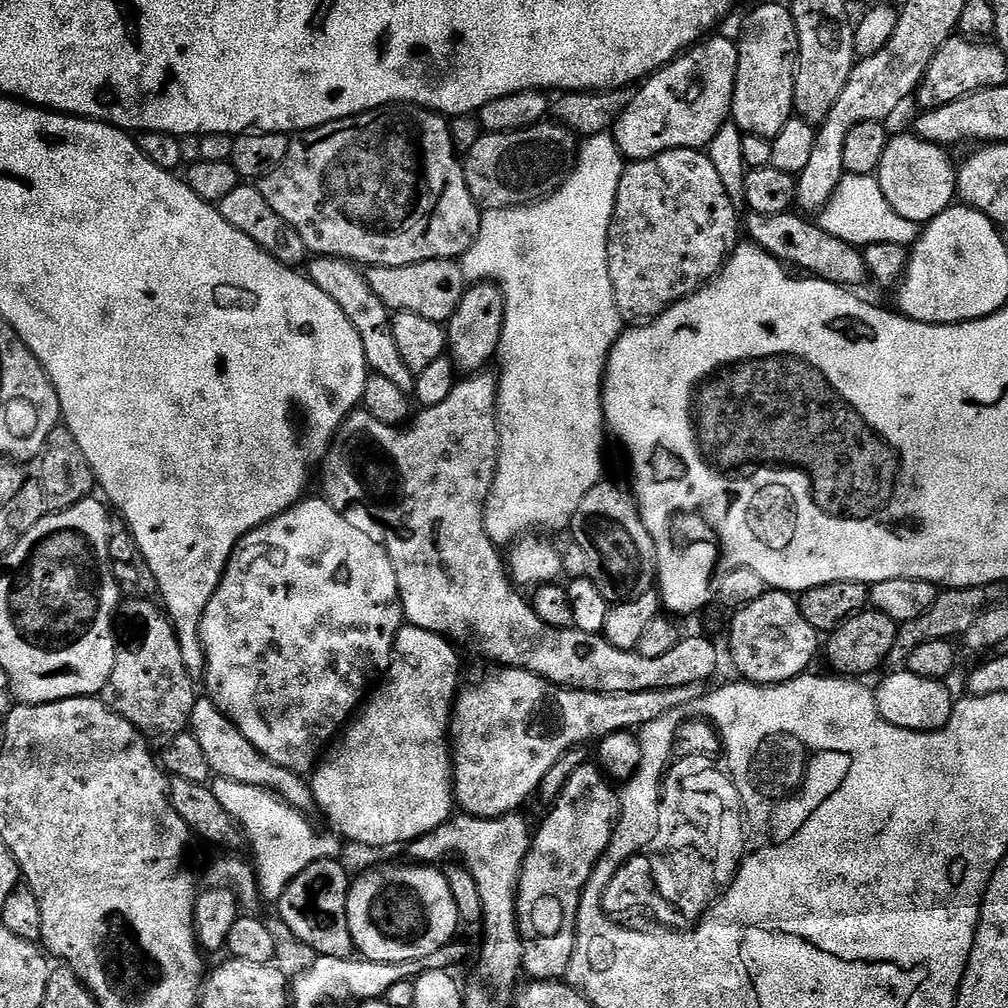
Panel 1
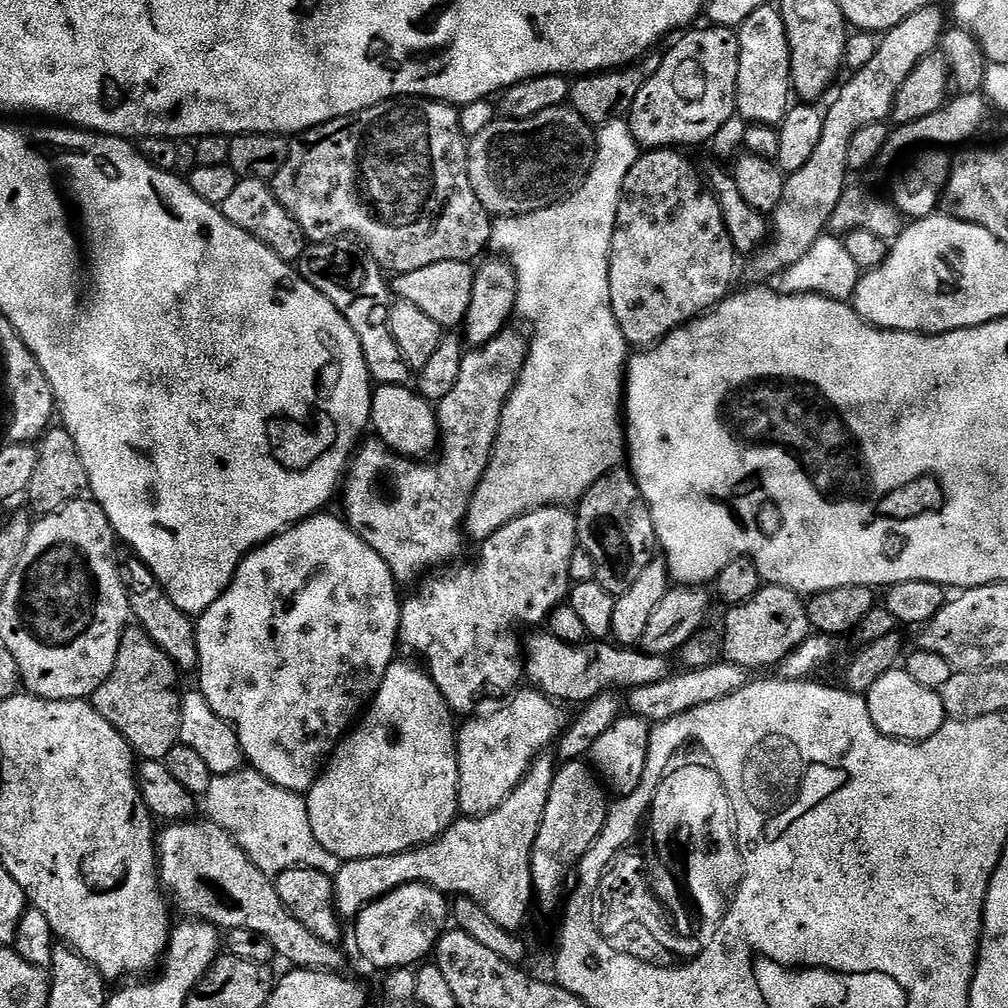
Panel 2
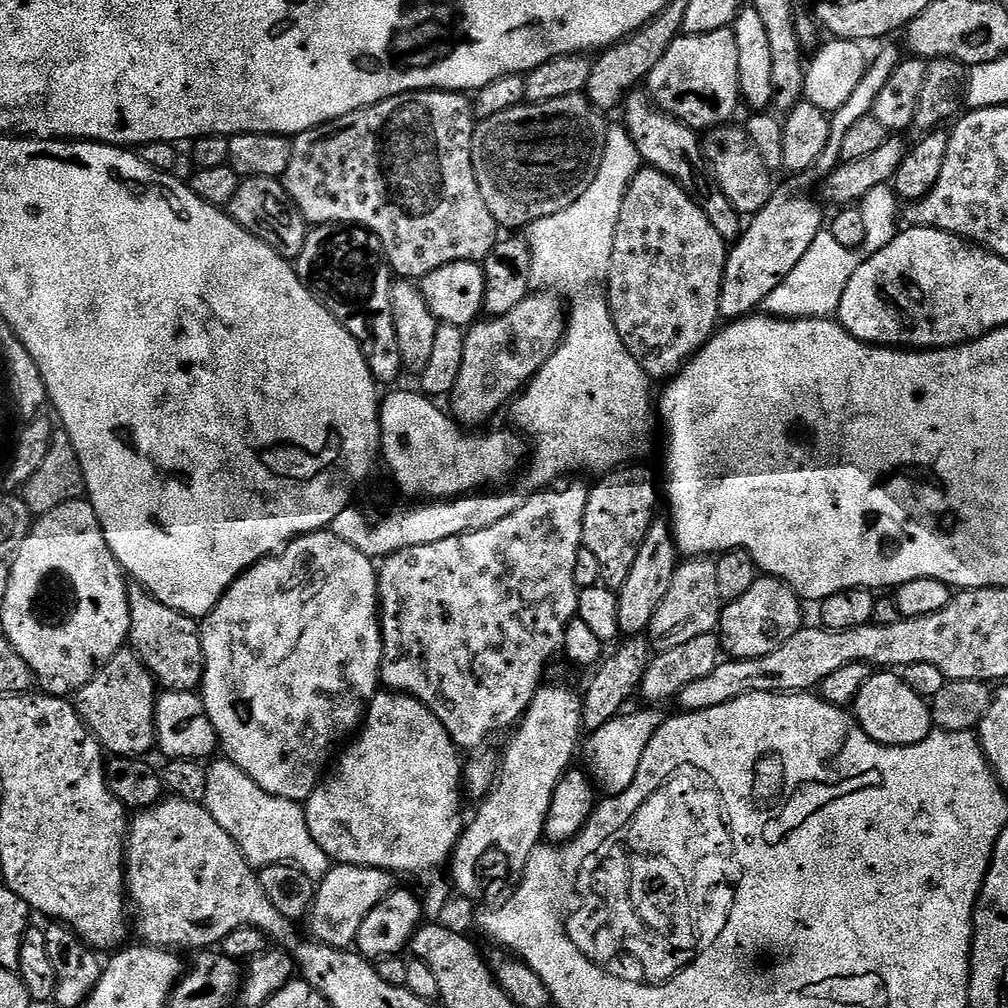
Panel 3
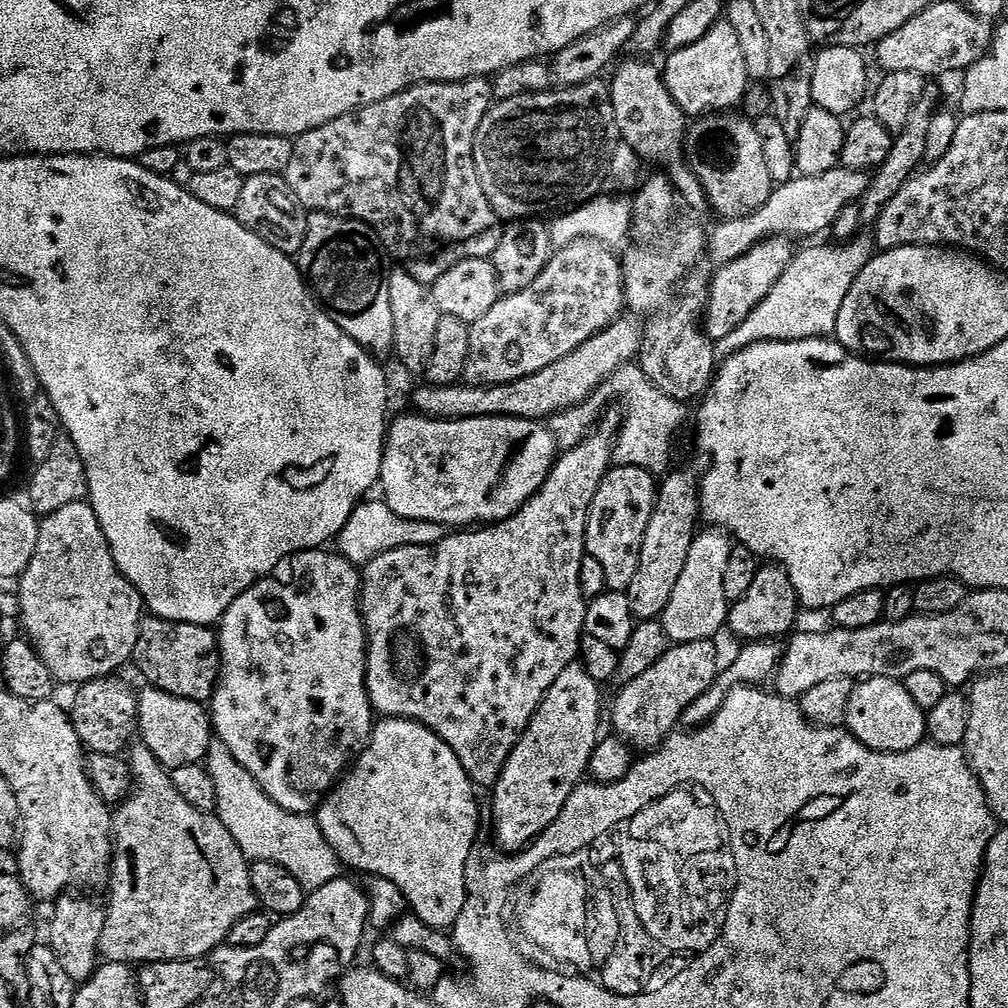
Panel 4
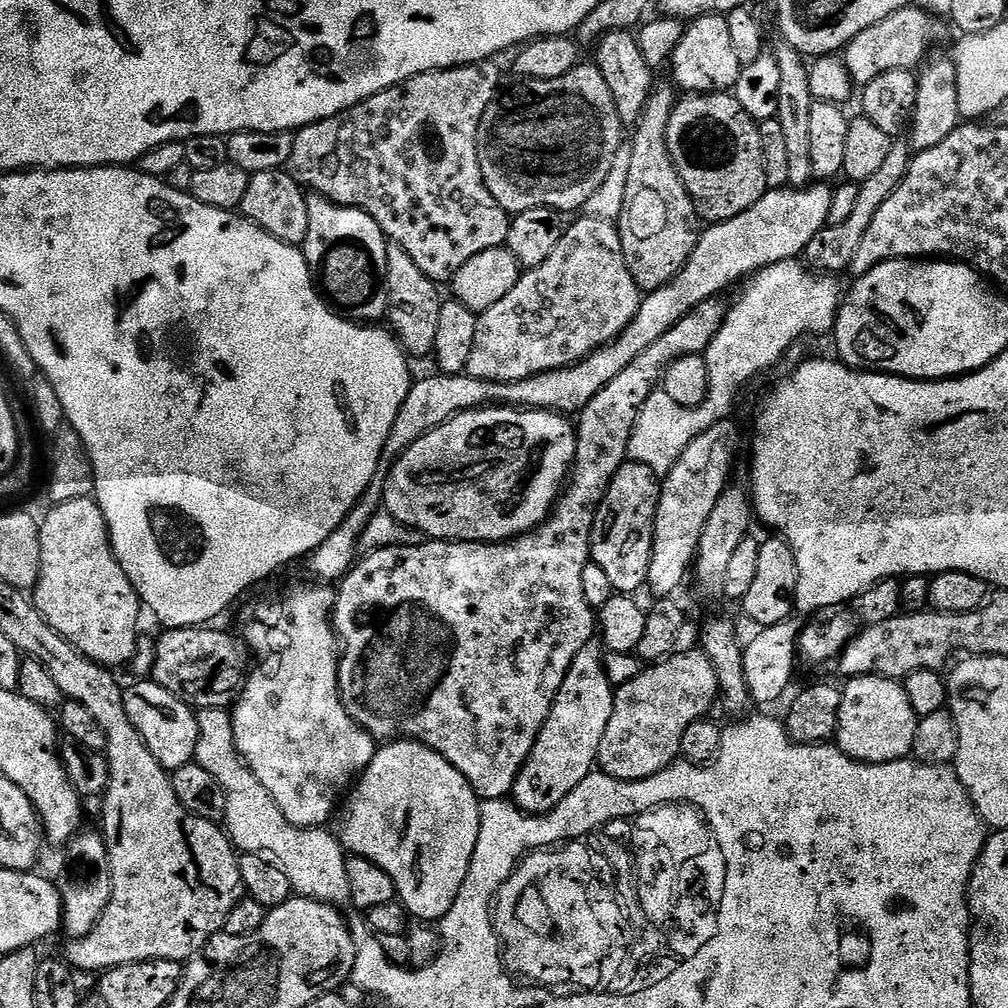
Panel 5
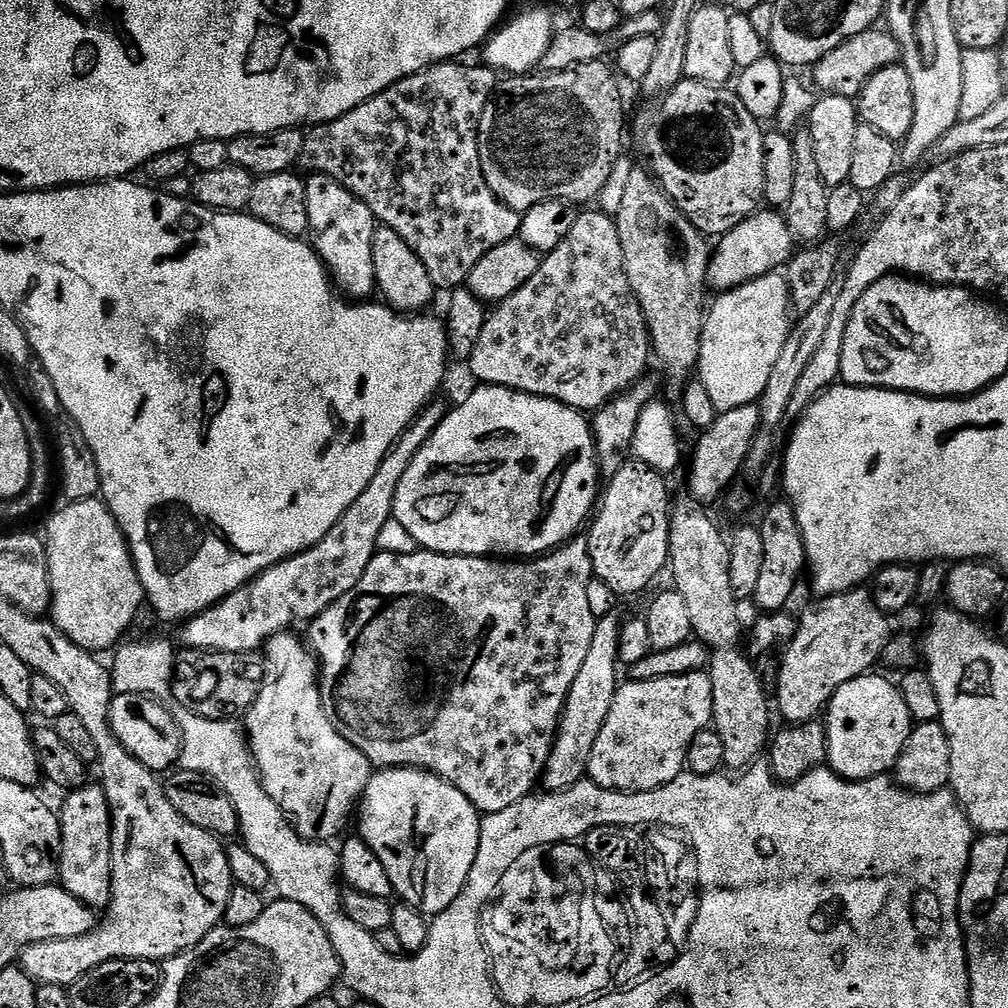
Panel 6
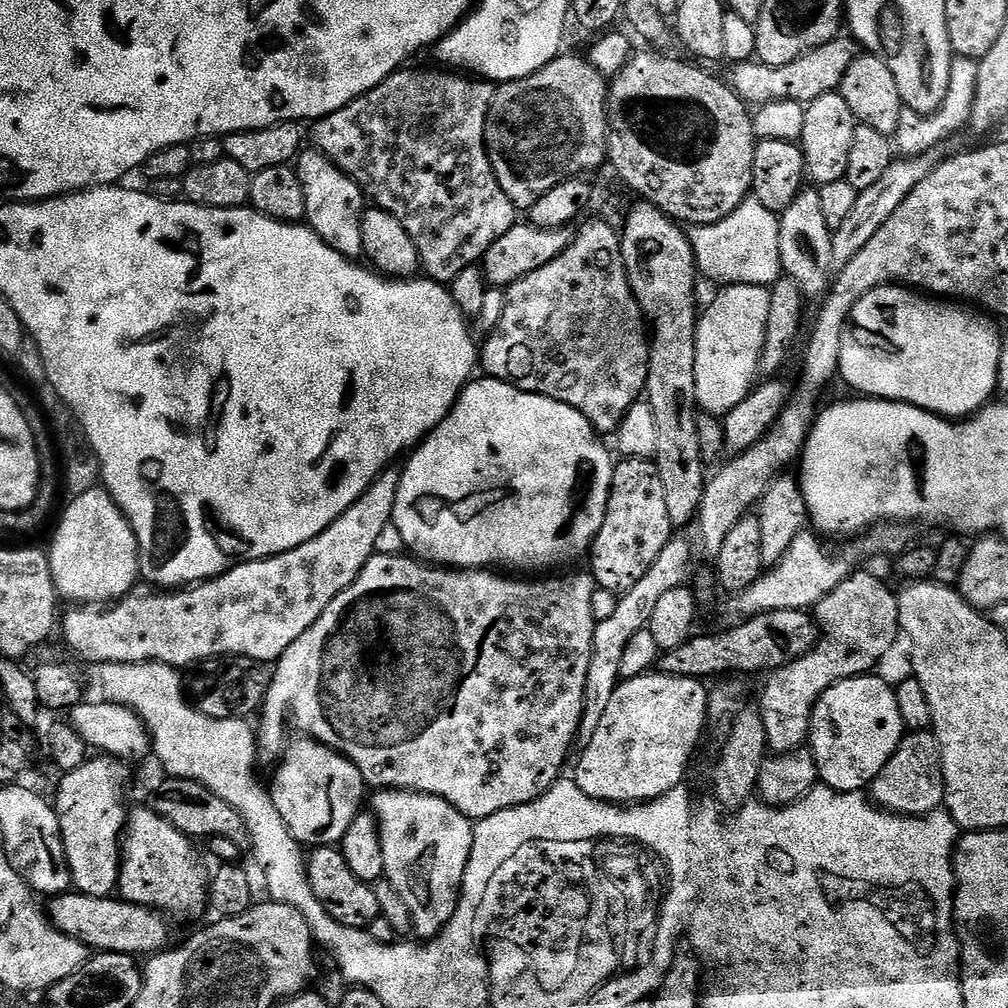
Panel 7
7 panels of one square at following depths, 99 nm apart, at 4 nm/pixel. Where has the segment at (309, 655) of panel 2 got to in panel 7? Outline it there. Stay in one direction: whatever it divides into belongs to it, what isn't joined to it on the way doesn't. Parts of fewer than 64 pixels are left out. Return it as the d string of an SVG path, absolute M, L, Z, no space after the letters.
M299 739L287 745L279 761L280 769L277 770L272 784L270 783L272 801L274 806L278 806L278 814L282 814L290 834L294 834L301 846L323 848L339 845L346 830L350 830L350 822L354 822L354 818L362 811L363 804L360 803L364 800L364 792L366 793L364 775L361 774L360 768L354 766L354 762L347 760L341 752L336 752L314 739Z

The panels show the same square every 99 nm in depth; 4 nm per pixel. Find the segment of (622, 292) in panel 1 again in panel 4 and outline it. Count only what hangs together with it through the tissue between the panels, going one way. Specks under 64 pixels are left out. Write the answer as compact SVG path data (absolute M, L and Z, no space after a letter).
M688 228L665 252L632 248L622 256L624 303L646 321L640 338L638 367L646 374L648 383L658 386L662 394L685 402L699 401L705 395L718 367L717 345L700 325L710 280L699 268L700 263L705 263L707 251L705 233Z

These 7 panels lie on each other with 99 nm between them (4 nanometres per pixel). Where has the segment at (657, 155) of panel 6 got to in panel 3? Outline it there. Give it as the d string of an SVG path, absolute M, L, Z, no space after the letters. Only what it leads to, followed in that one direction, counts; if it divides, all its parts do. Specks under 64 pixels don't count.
M740 126L709 128L703 133L702 141L707 167L736 211L741 214L761 212L774 195L774 173L766 166L766 162L762 162L762 154L758 154L754 142L750 142L747 131Z

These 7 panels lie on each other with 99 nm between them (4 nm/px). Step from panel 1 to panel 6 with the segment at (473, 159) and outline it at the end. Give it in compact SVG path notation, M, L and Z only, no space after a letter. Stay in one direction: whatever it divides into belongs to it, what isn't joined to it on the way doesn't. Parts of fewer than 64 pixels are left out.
M603 59L587 61L576 68L564 69L561 72L537 71L535 74L512 74L497 83L496 91L492 93L486 110L480 119L478 134L478 154L482 162L482 174L486 178L486 186L494 190L494 194L506 206L510 206L518 213L530 211L538 202L547 200L566 200L570 204L584 206L587 200L595 201L600 191L606 186L613 166L621 159L620 147L626 140L626 120L624 124L624 100L620 97L620 84L617 73L611 67L604 65Z

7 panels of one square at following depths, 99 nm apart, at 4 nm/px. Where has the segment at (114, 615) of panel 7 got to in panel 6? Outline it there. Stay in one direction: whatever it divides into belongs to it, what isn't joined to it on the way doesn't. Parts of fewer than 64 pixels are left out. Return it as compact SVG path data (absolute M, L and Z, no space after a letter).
M440 398L425 404L419 416L394 442L394 446L388 451L386 458L382 458L382 463L378 465L374 478L370 478L370 486L366 486L366 490L362 490L362 494L358 494L356 501L348 507L346 514L342 514L342 518L338 518L338 522L329 530L326 538L319 540L313 548L299 552L297 556L292 556L288 560L282 561L281 564L275 564L273 568L268 568L265 572L259 572L250 583L234 590L234 594L230 594L225 600L219 600L205 612L199 612L197 616L191 617L181 627L185 627L180 632L180 640L184 643L183 647L188 650L203 650L205 652L255 652L263 649L267 640L277 632L291 629L293 627L291 624L296 624L299 620L304 620L303 622L315 620L331 604L338 602L338 598L342 598L342 594L354 590L354 586L358 586L358 578L362 578L362 574L366 574L366 566L370 566L372 557L378 551L376 542L379 531L382 530L382 526L386 526L388 520L393 519L394 494L398 488L398 482L402 480L402 474L406 474L410 462L414 462L414 454L418 454L420 447L427 442L432 431L443 422L445 415L446 407L444 408Z

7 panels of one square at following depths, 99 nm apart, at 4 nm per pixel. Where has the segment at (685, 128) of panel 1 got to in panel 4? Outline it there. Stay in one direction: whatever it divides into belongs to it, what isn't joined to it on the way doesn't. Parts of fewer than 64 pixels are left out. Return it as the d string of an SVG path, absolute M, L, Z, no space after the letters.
M726 22L716 23L705 36L694 42L694 46L686 46L667 58L669 60L662 64L665 86L677 106L689 117L727 113L741 103L749 90L750 77L746 70L746 58L742 58L738 33Z

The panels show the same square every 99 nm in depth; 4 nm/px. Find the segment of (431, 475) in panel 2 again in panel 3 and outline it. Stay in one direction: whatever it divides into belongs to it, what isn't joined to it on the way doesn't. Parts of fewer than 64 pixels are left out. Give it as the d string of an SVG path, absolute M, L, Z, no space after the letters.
M548 290L533 291L510 314L484 318L473 324L466 332L462 371L450 397L452 419L465 429L476 430L499 408L507 409L556 353L565 331L565 301Z

